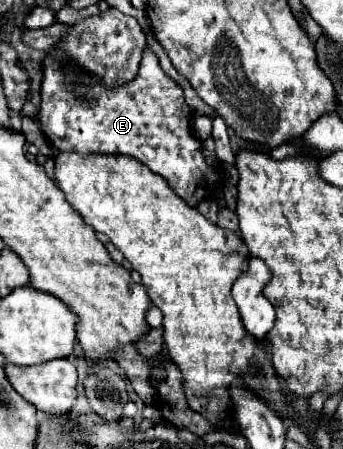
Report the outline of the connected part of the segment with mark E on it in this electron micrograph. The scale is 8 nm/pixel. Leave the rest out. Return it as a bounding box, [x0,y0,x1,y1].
[37,48,211,206]

